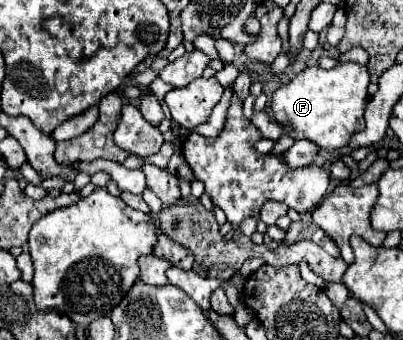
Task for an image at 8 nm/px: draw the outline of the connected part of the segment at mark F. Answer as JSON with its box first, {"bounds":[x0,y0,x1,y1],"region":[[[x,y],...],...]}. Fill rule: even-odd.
{"bounds":[273,62,367,150],"region":[[[347,62],[337,64],[331,70],[323,70],[317,66],[305,68],[291,82],[273,92],[273,118],[293,140],[305,138],[309,142],[315,142],[315,146],[319,146],[321,150],[343,148],[349,144],[353,132],[365,128],[363,110],[367,106],[367,86],[367,66]]]}

